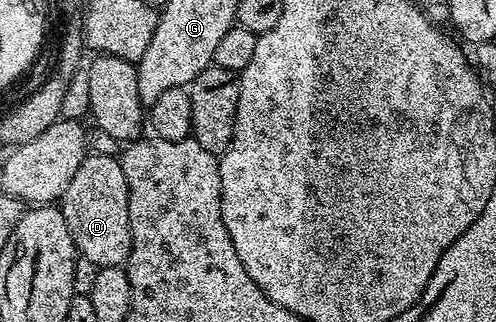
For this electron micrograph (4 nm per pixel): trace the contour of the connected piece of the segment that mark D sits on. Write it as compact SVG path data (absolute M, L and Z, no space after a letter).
M85 155L82 166L78 166L74 178L70 178L70 186L66 186L58 207L66 218L77 253L83 259L94 262L97 269L127 265L132 249L128 187L117 157Z

